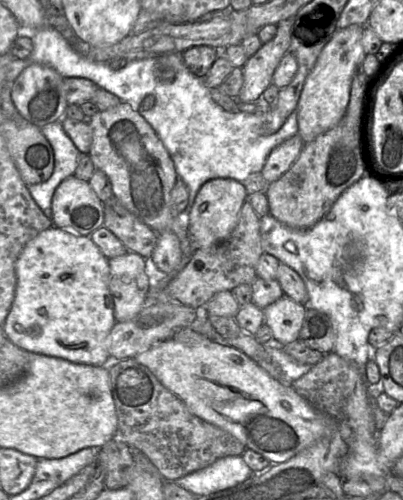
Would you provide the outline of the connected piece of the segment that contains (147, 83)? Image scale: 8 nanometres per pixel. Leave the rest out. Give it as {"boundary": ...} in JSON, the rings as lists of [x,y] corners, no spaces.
{"boundary":[[[46,25],[42,28],[39,28],[37,30],[27,30],[23,29],[20,26],[19,29],[19,35],[30,37],[33,43],[33,50],[30,54],[30,56],[27,58],[31,64],[42,64],[49,66],[53,68],[56,72],[58,72],[63,77],[76,77],[76,78],[85,78],[92,82],[94,82],[98,87],[103,88],[109,93],[112,93],[119,97],[121,101],[126,102],[130,105],[130,107],[139,113],[140,116],[142,116],[155,130],[157,135],[159,136],[160,140],[162,141],[163,145],[167,149],[168,153],[170,154],[175,169],[178,175],[178,178],[181,179],[188,187],[189,190],[189,201],[185,208],[185,210],[181,213],[181,218],[183,219],[183,223],[188,228],[188,215],[189,212],[195,202],[196,196],[198,194],[198,191],[200,188],[205,184],[207,181],[214,179],[214,178],[231,178],[238,180],[240,182],[243,182],[249,175],[255,172],[261,172],[263,169],[263,166],[265,164],[265,161],[270,154],[270,152],[278,145],[289,139],[290,137],[298,134],[298,121],[297,121],[297,112],[293,112],[285,121],[285,123],[282,125],[282,127],[275,133],[266,135],[266,133],[263,133],[263,122],[264,122],[264,115],[266,113],[248,113],[248,112],[228,112],[224,110],[221,106],[216,104],[214,100],[212,99],[210,95],[210,88],[205,84],[205,78],[198,77],[195,74],[193,74],[188,67],[185,65],[182,53],[166,53],[162,55],[158,55],[151,58],[146,58],[142,60],[135,60],[135,61],[128,61],[125,67],[123,67],[120,70],[112,70],[108,67],[107,63],[102,62],[96,62],[92,61],[86,56],[80,54],[77,52],[71,45],[69,41],[67,41],[65,38],[62,37],[62,35],[54,29],[51,25]]]}

